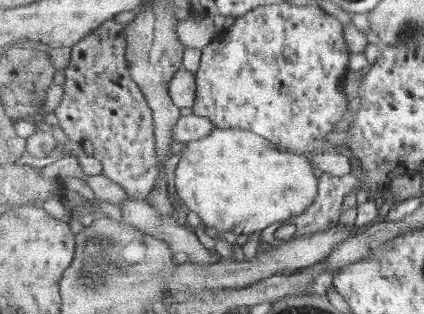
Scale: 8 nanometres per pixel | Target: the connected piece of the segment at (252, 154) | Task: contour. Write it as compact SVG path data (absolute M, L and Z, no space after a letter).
M218 126L207 138L184 144L176 170L176 188L180 198L207 226L218 232L222 230L235 235L251 235L259 230L267 230L271 224L286 223L307 212L319 198L320 178L315 174L313 158L281 149L272 140L256 132Z

